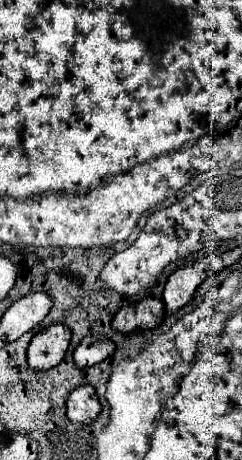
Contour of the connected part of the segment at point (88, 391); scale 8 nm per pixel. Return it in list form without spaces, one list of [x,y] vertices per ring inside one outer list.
[[[83,384],[69,394],[67,400],[67,418],[75,424],[91,424],[101,414],[101,404],[95,394],[95,388]]]

